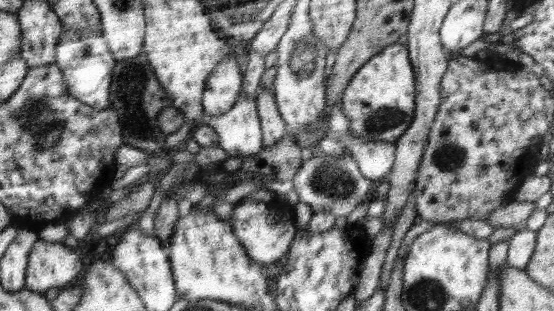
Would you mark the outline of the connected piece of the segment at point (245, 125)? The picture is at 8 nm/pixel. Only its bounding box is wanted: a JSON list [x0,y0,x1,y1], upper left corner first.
[163,91,262,161]

